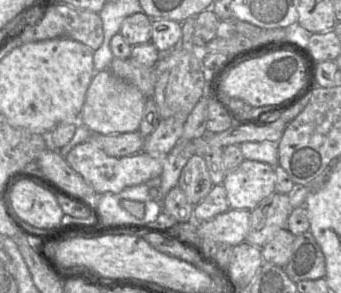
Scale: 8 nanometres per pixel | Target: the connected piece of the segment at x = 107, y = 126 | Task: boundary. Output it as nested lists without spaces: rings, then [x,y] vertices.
[[[109,70],[94,74],[86,92],[80,123],[92,133],[111,135],[138,131],[147,97],[133,84],[113,75]]]

